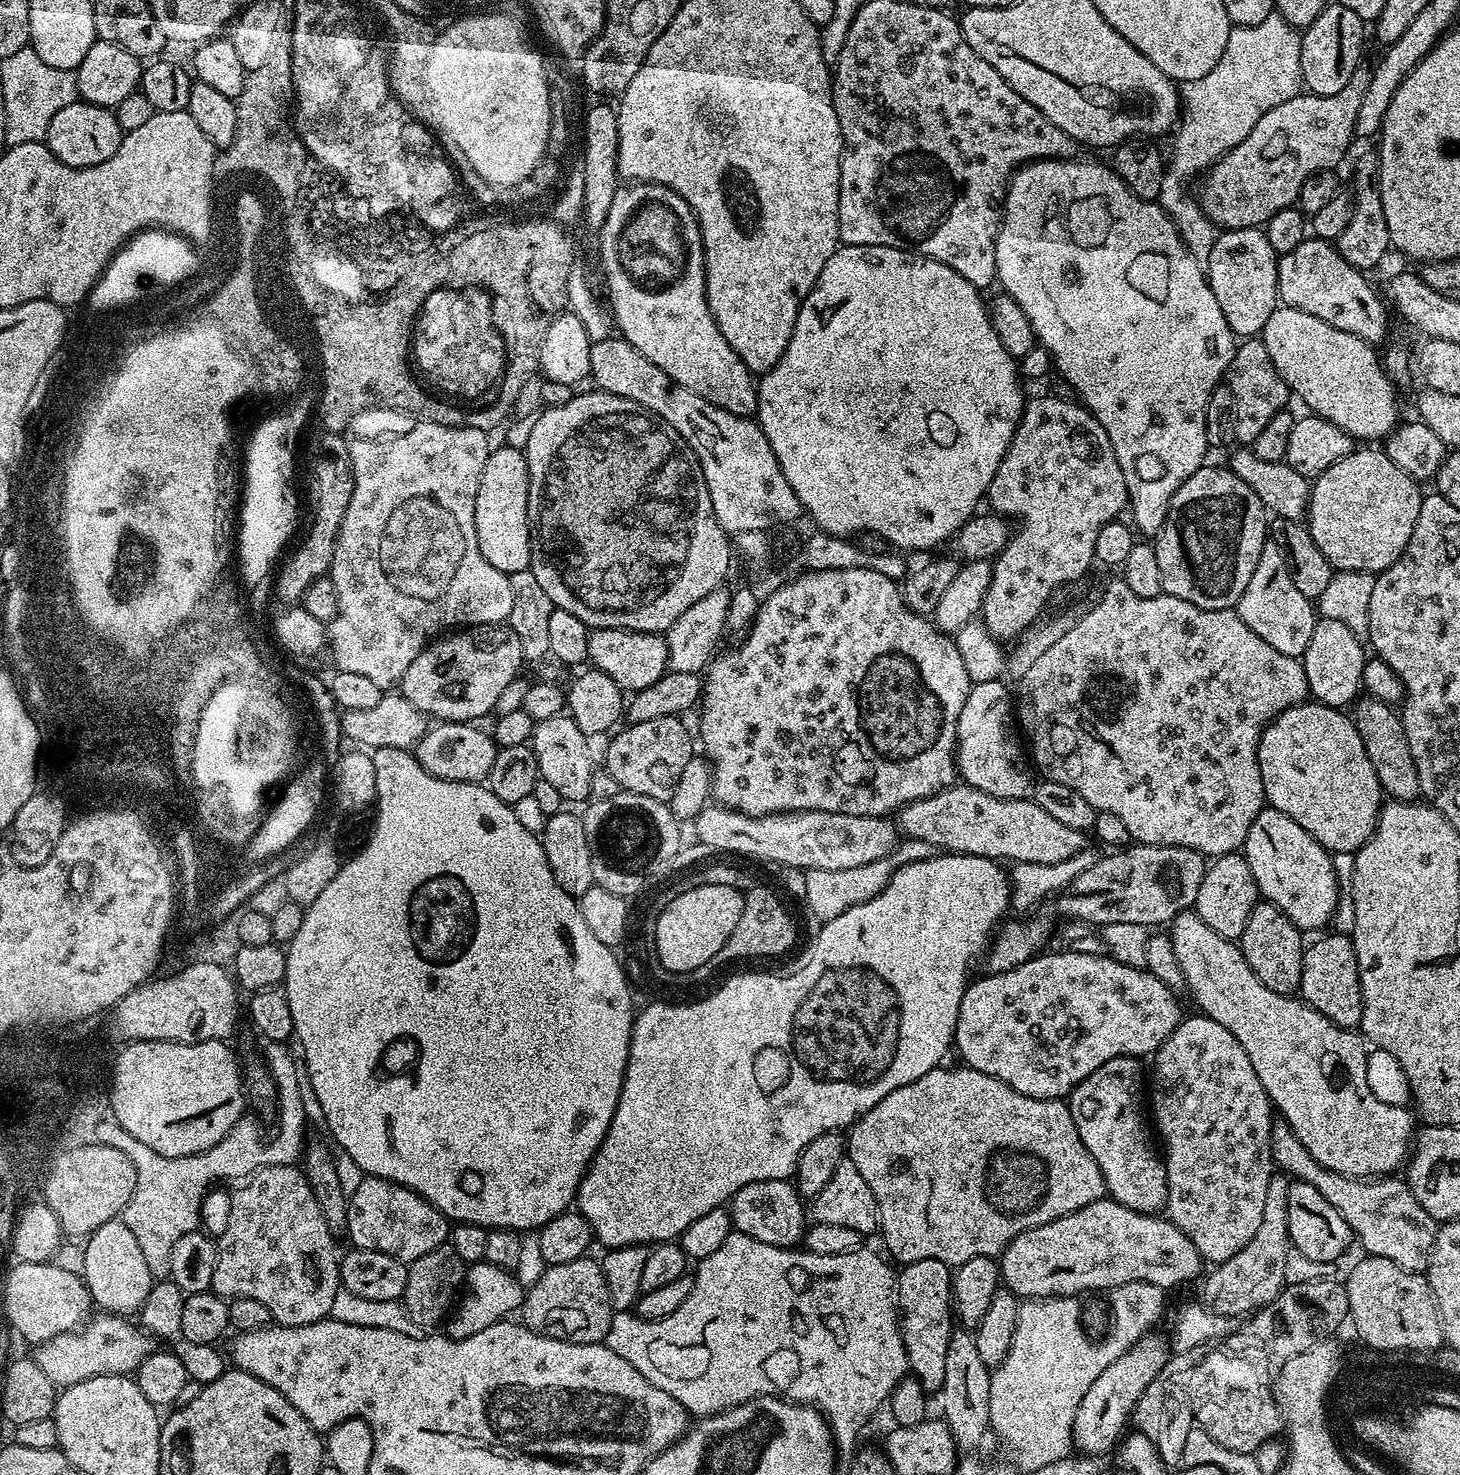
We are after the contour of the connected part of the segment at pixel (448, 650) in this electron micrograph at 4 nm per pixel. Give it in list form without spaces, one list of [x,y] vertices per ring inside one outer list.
[[[478,624],[441,635],[433,639],[428,647],[423,648],[410,662],[406,674],[400,680],[398,691],[407,698],[410,706],[436,722],[463,720],[465,722],[480,722],[484,715],[491,713],[503,694],[506,686],[521,675],[520,667],[525,667],[526,661],[522,654],[522,642],[518,642],[518,634],[503,624]]]

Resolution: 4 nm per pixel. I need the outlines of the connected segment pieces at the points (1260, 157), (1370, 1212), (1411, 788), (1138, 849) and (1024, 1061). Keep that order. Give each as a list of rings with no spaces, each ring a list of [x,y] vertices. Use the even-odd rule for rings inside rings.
[[[1361,66],[1338,94],[1301,94],[1266,110],[1258,118],[1258,126],[1203,177],[1198,199],[1212,223],[1224,230],[1259,228],[1274,218],[1278,210],[1291,208],[1299,201],[1302,182],[1310,174],[1339,169],[1356,136],[1358,106],[1371,77],[1371,71]]]
[[[1276,1122],[1272,1125],[1272,1163],[1283,1175],[1292,1180],[1310,1182],[1310,1186],[1314,1186],[1314,1190],[1318,1190],[1318,1194],[1322,1194],[1322,1198],[1326,1198],[1326,1202],[1330,1202],[1330,1206],[1334,1206],[1334,1210],[1338,1210],[1338,1214],[1342,1214],[1342,1218],[1346,1218],[1346,1222],[1352,1227],[1353,1237],[1365,1248],[1363,1251],[1367,1255],[1390,1258],[1398,1266],[1402,1266],[1402,1270],[1427,1273],[1430,1254],[1434,1250],[1436,1241],[1438,1222],[1434,1218],[1430,1218],[1430,1214],[1426,1214],[1426,1210],[1422,1210],[1418,1198],[1414,1198],[1414,1194],[1403,1179],[1376,1178],[1371,1180],[1358,1176],[1343,1176],[1334,1170],[1326,1170],[1326,1166],[1322,1166],[1318,1162],[1314,1162],[1314,1158],[1310,1158],[1310,1150],[1306,1150],[1306,1146],[1302,1146],[1302,1142],[1298,1142],[1298,1138],[1290,1130],[1290,1126],[1283,1122]]]
[[[1364,694],[1355,701],[1350,715],[1358,730],[1358,738],[1362,738],[1362,746],[1366,746],[1370,766],[1374,766],[1374,774],[1378,774],[1381,793],[1394,800],[1415,801],[1420,796],[1418,766],[1414,766],[1414,758],[1410,755],[1410,742],[1406,742],[1401,713],[1392,708],[1395,707],[1389,701]]]
[[[1137,844],[1123,850],[1112,850],[1101,855],[1090,866],[1090,870],[1082,870],[1078,878],[1070,886],[1073,896],[1064,894],[1059,897],[1060,908],[1068,916],[1077,916],[1084,924],[1103,926],[1114,922],[1134,922],[1145,926],[1164,924],[1175,920],[1179,912],[1187,912],[1195,905],[1198,898],[1198,886],[1202,886],[1202,878],[1206,867],[1206,858],[1182,846],[1154,846],[1153,844]]]
[[[1071,950],[1047,952],[1033,956],[1025,964],[1019,964],[1017,968],[1012,968],[1009,972],[984,974],[981,980],[973,979],[965,988],[958,1010],[954,1048],[955,1051],[960,1051],[960,1056],[964,1059],[961,1061],[967,1067],[978,1070],[982,1074],[990,1074],[990,1078],[998,1078],[1002,1082],[1006,1082],[1006,1086],[1018,1090],[1018,1094],[1023,1096],[1039,1100],[1059,1100],[1071,1094],[1083,1080],[1090,1078],[1090,1074],[1094,1074],[1098,1070],[1098,1066],[1110,1062],[1110,1058],[1118,1058],[1119,1056],[1151,1057],[1162,1046],[1162,1042],[1166,1042],[1166,1038],[1170,1038],[1172,1031],[1180,1024],[1182,1011],[1180,1012],[1180,1004],[1176,1001],[1177,993],[1147,970],[1131,968],[1107,954],[1078,953]]]

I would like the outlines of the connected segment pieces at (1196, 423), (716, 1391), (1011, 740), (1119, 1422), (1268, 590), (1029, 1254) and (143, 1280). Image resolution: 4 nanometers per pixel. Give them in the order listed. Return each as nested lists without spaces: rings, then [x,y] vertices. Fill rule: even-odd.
[[[1073,158],[1070,160],[1033,160],[1032,163],[1025,164],[1023,168],[1016,169],[1004,197],[1000,233],[996,236],[996,278],[999,287],[1007,292],[1010,298],[1014,298],[1014,302],[1018,302],[1018,306],[1022,308],[1023,313],[1026,314],[1026,318],[1030,318],[1030,326],[1034,330],[1039,347],[1045,348],[1047,352],[1052,355],[1055,371],[1057,373],[1060,371],[1061,378],[1077,392],[1075,395],[1079,397],[1084,407],[1091,412],[1093,418],[1095,418],[1095,420],[1106,430],[1106,434],[1114,446],[1114,454],[1118,458],[1118,466],[1122,466],[1122,478],[1126,478],[1126,486],[1128,487],[1128,508],[1130,509],[1130,513],[1132,512],[1133,520],[1131,520],[1131,523],[1134,525],[1135,531],[1139,533],[1141,537],[1152,538],[1155,537],[1156,533],[1159,532],[1162,525],[1166,522],[1168,507],[1174,498],[1174,494],[1178,490],[1178,486],[1182,486],[1182,482],[1186,482],[1186,478],[1190,478],[1190,474],[1194,474],[1199,468],[1205,467],[1206,460],[1204,460],[1204,455],[1206,455],[1207,452],[1210,452],[1210,445],[1206,438],[1206,410],[1208,409],[1208,399],[1210,398],[1212,391],[1214,391],[1221,381],[1225,379],[1230,362],[1236,353],[1238,338],[1230,330],[1226,318],[1222,318],[1222,306],[1218,306],[1218,298],[1214,298],[1214,290],[1210,290],[1208,278],[1205,269],[1202,267],[1201,261],[1194,254],[1190,254],[1190,250],[1184,245],[1184,240],[1180,237],[1180,231],[1176,229],[1174,222],[1164,213],[1164,209],[1160,207],[1159,203],[1155,200],[1143,200],[1134,195],[1134,193],[1126,186],[1126,182],[1122,182],[1120,175],[1109,167],[1107,163],[1104,163],[1104,165],[1099,164],[1096,160],[1080,159],[1081,158]]]
[[[733,1230],[714,1254],[710,1254],[695,1265],[696,1272],[694,1268],[692,1276],[693,1289],[678,1310],[661,1320],[643,1320],[631,1311],[616,1312],[612,1318],[612,1329],[608,1331],[606,1337],[607,1346],[610,1350],[614,1350],[614,1354],[626,1358],[626,1362],[630,1362],[630,1366],[634,1366],[634,1370],[638,1370],[642,1378],[654,1382],[658,1390],[666,1390],[666,1394],[670,1394],[670,1398],[677,1400],[693,1417],[713,1416],[759,1396],[779,1396],[791,1400],[794,1404],[806,1404],[815,1408],[828,1421],[837,1449],[844,1450],[852,1447],[855,1449],[860,1431],[871,1422],[872,1415],[879,1408],[883,1409],[887,1405],[888,1397],[898,1386],[898,1382],[910,1372],[908,1355],[900,1337],[898,1301],[894,1295],[897,1277],[894,1275],[893,1265],[883,1255],[880,1257],[876,1252],[867,1252],[866,1248],[861,1246],[842,1254],[815,1256],[807,1250],[770,1246],[766,1242],[758,1242],[758,1238],[750,1238],[746,1234]]]
[[[997,678],[981,684],[973,683],[956,723],[956,766],[959,779],[971,788],[1003,800],[1023,800],[1034,787],[1033,773],[1014,723],[1013,693],[1008,693],[1002,681]]]
[[[1149,1334],[1134,1342],[1122,1354],[1122,1358],[1115,1360],[1086,1390],[1086,1395],[1082,1397],[1082,1402],[1078,1406],[1078,1414],[1074,1414],[1072,1423],[1072,1443],[1081,1453],[1090,1455],[1100,1455],[1111,1453],[1112,1447],[1121,1443],[1125,1435],[1124,1427],[1128,1428],[1132,1411],[1150,1386],[1154,1382],[1162,1369],[1167,1366],[1170,1357],[1170,1344],[1157,1334]],[[1169,1348],[1169,1350],[1168,1350]],[[1121,1435],[1121,1436],[1120,1436]]]
[[[1271,542],[1265,543],[1258,558],[1258,566],[1254,566],[1254,575],[1234,610],[1242,622],[1246,622],[1246,626],[1250,626],[1258,638],[1262,638],[1262,642],[1274,646],[1274,650],[1282,654],[1297,658],[1303,657],[1306,646],[1310,646],[1310,634],[1314,634],[1318,619],[1313,601],[1295,588],[1294,578],[1290,578],[1290,570],[1286,566],[1286,558],[1282,558],[1282,550],[1278,550],[1278,546]]]
[[[1111,1198],[1095,1200],[1082,1210],[1074,1210],[1074,1214],[1066,1214],[1054,1222],[1018,1234],[1018,1238],[1000,1253],[998,1263],[1003,1287],[1009,1288],[1018,1298],[1079,1297],[1080,1292],[1100,1292],[1103,1288],[1114,1290],[1130,1282],[1146,1282],[1171,1290],[1194,1279],[1202,1267],[1194,1242],[1190,1242],[1171,1220],[1160,1214],[1130,1210]]]
[[[117,1218],[98,1226],[91,1236],[87,1237],[85,1248],[82,1248],[82,1259],[84,1270],[82,1279],[88,1288],[88,1293],[92,1295],[92,1303],[97,1309],[108,1314],[115,1314],[125,1318],[139,1313],[143,1303],[146,1302],[147,1295],[154,1283],[154,1277],[150,1266],[146,1266],[146,1254],[142,1254],[142,1246],[138,1246],[138,1238],[130,1234],[130,1226],[126,1226],[123,1219]]]

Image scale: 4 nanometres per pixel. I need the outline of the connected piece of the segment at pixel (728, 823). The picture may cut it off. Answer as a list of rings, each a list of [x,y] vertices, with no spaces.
[[[706,806],[698,813],[694,821],[696,836],[708,848],[717,848],[720,852],[737,852],[740,856],[753,856],[756,860],[769,860],[775,866],[796,867],[803,870],[854,870],[854,866],[864,866],[866,862],[874,862],[883,856],[889,856],[898,844],[898,828],[891,819],[883,816],[859,816],[858,814],[842,814],[841,812],[777,812],[775,816],[747,816],[734,812],[723,806]]]

